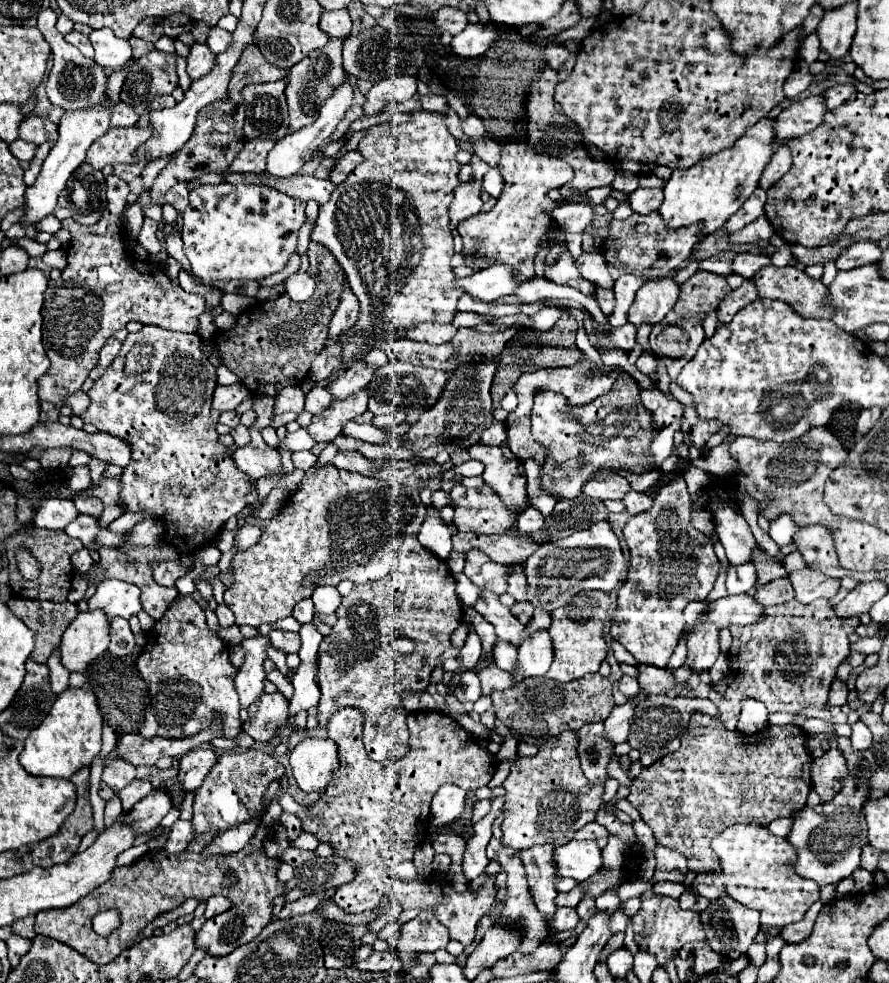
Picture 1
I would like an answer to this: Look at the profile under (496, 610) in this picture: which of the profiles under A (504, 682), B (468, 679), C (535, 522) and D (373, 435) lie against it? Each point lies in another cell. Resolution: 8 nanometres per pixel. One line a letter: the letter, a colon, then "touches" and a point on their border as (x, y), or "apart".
A: apart
B: apart
C: apart
D: apart

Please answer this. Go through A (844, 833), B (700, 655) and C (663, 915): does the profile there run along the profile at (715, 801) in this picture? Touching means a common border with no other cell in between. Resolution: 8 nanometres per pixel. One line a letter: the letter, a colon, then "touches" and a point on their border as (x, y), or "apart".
A: touches (799, 810)
B: apart
C: apart

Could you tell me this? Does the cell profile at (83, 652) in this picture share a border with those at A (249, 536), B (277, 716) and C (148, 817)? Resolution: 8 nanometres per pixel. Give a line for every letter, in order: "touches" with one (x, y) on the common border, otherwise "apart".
A: apart
B: apart
C: apart

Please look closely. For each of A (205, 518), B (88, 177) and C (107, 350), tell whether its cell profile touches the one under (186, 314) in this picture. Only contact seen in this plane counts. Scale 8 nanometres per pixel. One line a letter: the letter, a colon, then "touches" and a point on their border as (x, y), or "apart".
A: touches (170, 329)
B: touches (101, 216)
C: touches (98, 355)

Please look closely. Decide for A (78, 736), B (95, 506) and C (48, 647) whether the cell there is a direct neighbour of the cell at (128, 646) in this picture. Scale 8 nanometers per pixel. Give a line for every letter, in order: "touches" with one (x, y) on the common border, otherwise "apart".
A: apart
B: apart
C: apart

